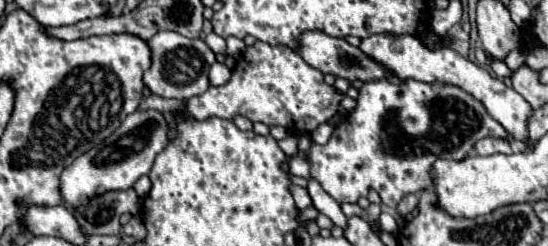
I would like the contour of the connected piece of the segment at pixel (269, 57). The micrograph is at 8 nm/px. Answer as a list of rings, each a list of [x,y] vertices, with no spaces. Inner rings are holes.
[[[255,42],[237,60],[233,76],[227,84],[217,88],[209,86],[201,96],[191,98],[187,108],[197,120],[207,120],[211,116],[231,120],[235,114],[243,114],[251,122],[283,126],[293,134],[311,134],[319,124],[331,120],[337,114],[341,100],[343,94],[325,84],[323,72],[309,66],[291,48]]]

